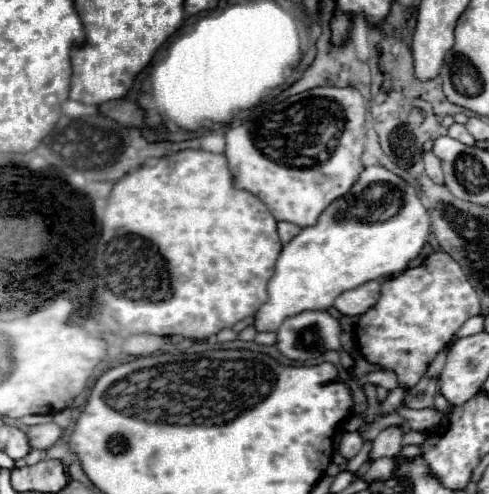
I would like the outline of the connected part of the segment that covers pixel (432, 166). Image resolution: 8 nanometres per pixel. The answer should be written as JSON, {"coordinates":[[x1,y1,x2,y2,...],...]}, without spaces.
{"coordinates":[[425,152,423,154,423,160,425,160,425,170,429,174,429,178,437,184,443,184,443,172,441,172,441,162,437,160,437,156,433,152]]}

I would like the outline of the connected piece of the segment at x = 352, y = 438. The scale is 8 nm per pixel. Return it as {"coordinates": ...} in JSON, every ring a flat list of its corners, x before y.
{"coordinates":[[345,432,339,444,339,454,345,460,351,460,361,450,361,446,363,446,363,438,357,432]]}

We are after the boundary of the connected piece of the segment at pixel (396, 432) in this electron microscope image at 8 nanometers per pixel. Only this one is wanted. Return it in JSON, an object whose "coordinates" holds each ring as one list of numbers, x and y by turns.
{"coordinates":[[389,426,385,428,375,440,373,440,373,450,371,458,377,460,381,456,395,456,401,450,401,440,403,440,403,428,401,426]]}

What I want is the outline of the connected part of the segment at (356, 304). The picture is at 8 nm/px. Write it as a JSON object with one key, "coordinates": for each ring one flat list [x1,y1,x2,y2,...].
{"coordinates":[[369,280,353,290,347,290,335,300,335,308,347,316,365,314,379,298,379,288,381,288,379,280]]}

